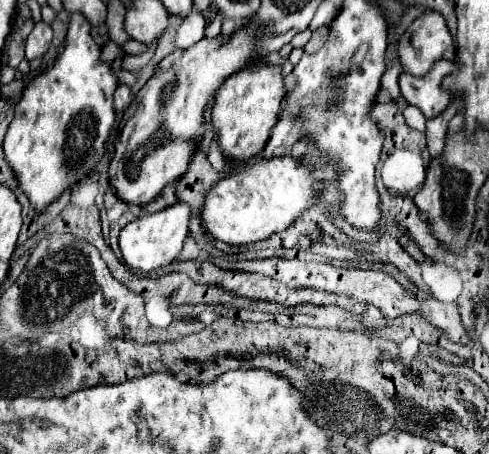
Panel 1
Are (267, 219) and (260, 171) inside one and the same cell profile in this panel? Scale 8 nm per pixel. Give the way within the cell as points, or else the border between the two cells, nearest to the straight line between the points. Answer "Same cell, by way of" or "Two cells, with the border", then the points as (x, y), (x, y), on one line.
Same cell, by way of (269, 217)

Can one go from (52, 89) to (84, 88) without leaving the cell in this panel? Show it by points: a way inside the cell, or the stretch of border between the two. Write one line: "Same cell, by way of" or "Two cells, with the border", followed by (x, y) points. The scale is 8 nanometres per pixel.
Same cell, by way of (69, 96)

